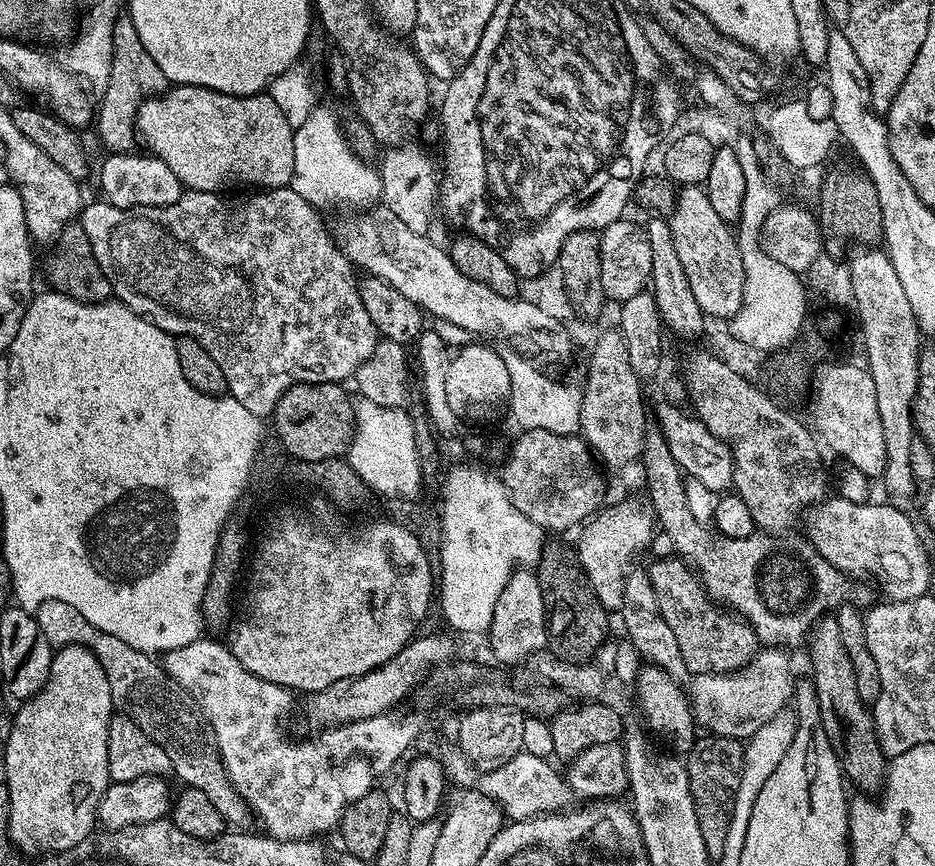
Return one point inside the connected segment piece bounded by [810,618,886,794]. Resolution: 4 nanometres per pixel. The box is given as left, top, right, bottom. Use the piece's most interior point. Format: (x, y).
(849, 725)

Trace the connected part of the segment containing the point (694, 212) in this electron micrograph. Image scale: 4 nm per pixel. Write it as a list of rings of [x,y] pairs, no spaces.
[[[684,186],[679,191],[675,193],[667,221],[674,240],[674,250],[678,254],[678,262],[682,262],[684,281],[688,283],[690,294],[694,296],[694,302],[698,304],[705,317],[717,316],[718,319],[727,321],[739,310],[744,289],[744,267],[737,237],[733,229],[732,232],[728,229],[731,228],[729,221],[714,214],[714,206],[710,206],[710,198],[703,187]]]

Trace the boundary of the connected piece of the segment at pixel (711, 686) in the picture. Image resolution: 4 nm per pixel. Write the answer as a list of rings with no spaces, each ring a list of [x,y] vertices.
[[[764,646],[757,649],[744,664],[744,667],[729,673],[696,674],[692,679],[686,696],[689,700],[695,725],[711,735],[732,739],[749,739],[762,724],[767,724],[779,715],[782,706],[791,699],[794,682],[790,680],[790,664],[783,649]]]

